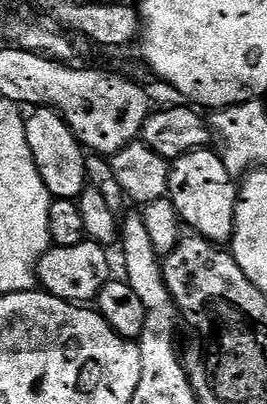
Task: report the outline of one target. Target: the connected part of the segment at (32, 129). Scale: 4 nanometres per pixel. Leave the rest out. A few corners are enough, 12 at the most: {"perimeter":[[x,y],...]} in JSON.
{"perimeter":[[55,109],[27,114],[26,143],[48,193],[77,200],[86,153]]}

